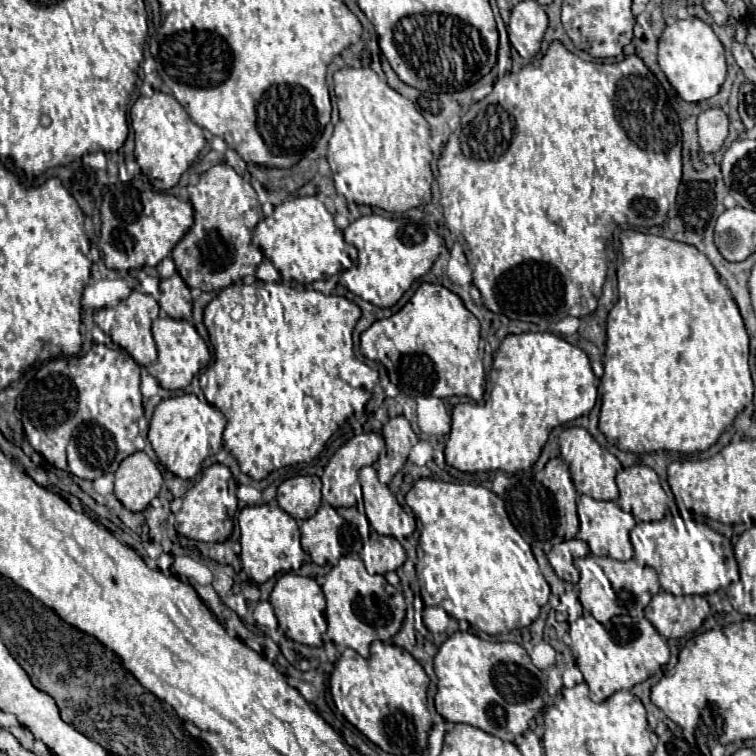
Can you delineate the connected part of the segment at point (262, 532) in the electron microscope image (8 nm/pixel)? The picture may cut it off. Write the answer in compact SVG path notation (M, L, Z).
M275 502L261 506L247 506L239 514L241 528L241 564L243 572L257 584L267 582L277 572L299 572L305 552L299 544L299 526L297 522L283 512Z

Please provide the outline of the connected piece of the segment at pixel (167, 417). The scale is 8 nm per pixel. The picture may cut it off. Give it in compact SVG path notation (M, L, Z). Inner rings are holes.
M181 394L159 402L153 412L149 442L159 462L179 478L193 478L205 458L217 454L223 446L225 416L207 402L201 402L195 394Z

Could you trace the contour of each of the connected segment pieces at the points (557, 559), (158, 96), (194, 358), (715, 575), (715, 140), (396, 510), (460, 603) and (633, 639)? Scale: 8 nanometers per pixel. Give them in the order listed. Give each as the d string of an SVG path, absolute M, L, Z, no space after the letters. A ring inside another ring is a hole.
M567 542L553 546L553 550L547 554L547 558L549 558L549 564L555 568L559 578L563 578L565 582L571 582L571 584L579 582L579 570L573 566L573 556L569 552Z
M155 92L151 98L139 96L131 106L131 126L135 132L135 158L143 174L149 178L155 190L173 188L181 174L193 164L199 156L199 150L205 146L203 128L191 122L183 106L165 92Z
M161 314L155 322L153 322L153 338L155 338L155 344L157 344L157 352L159 352L159 358L155 364L151 364L147 368L147 372L157 378L159 386L165 388L165 390L179 390L179 388L185 388L193 376L197 372L201 372L209 360L211 360L211 354L209 354L209 348L205 344L205 340L197 334L195 326L189 322L189 320L173 320L165 314Z
M667 514L659 522L639 522L631 530L631 542L635 548L635 562L641 566L651 566L659 574L661 588L675 596L679 594L711 594L719 588L729 586L733 580L729 576L729 562L733 562L731 542L719 532L697 524L697 530L679 532L673 516Z
M709 108L697 118L699 146L703 152L717 152L727 138L729 120L721 108Z
M361 468L358 478L365 502L365 514L372 530L397 540L411 536L415 530L415 518L411 518L401 508L391 490L377 480L375 468Z
M421 478L407 492L405 502L407 502L407 506L415 512L416 517L423 524L423 530L420 532L417 546L417 563L415 568L420 584L421 598L425 606L439 606L449 616L453 616L457 620L467 620L471 626L477 626L479 630L487 632L489 636L497 636L501 632L509 632L509 630L515 630L515 628L525 628L525 626L529 626L539 616L541 606L547 604L547 598L549 598L549 584L545 582L545 578L543 578L543 574L541 574L541 570L539 570L539 566L535 562L535 556L531 552L530 545L521 538L521 534L509 522L509 516L505 512L505 504L503 504L503 500L497 494L493 494L491 490L487 490L487 488L483 488L479 484L439 482L439 480L433 480L433 478Z
M585 612L571 624L569 636L573 640L571 652L575 656L575 664L589 686L593 702L603 702L619 690L631 690L669 662L667 640L645 618L631 620L629 624L613 624L613 630L605 630L603 624Z

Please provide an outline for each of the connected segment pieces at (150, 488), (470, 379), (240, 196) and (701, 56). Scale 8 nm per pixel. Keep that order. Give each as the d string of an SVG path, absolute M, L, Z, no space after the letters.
M135 452L125 458L114 475L114 494L131 512L145 510L159 494L161 472L145 452Z
M423 282L397 314L385 320L377 320L371 328L367 328L361 334L361 354L369 360L381 362L389 372L389 380L407 396L469 396L473 400L483 398L485 372L479 358L479 320L465 308L463 300L455 292L441 284Z
M217 164L209 168L205 174L201 174L195 186L187 186L187 192L195 208L195 222L171 252L177 272L181 274L185 284L189 288L199 288L203 292L217 292L231 284L241 282L245 276L253 276L264 259L261 250L252 244L253 228L261 220L261 204L257 200L253 186L245 182L229 164Z
M699 18L675 20L663 30L658 42L658 63L669 84L685 102L703 102L713 98L725 82L725 50L709 24Z

